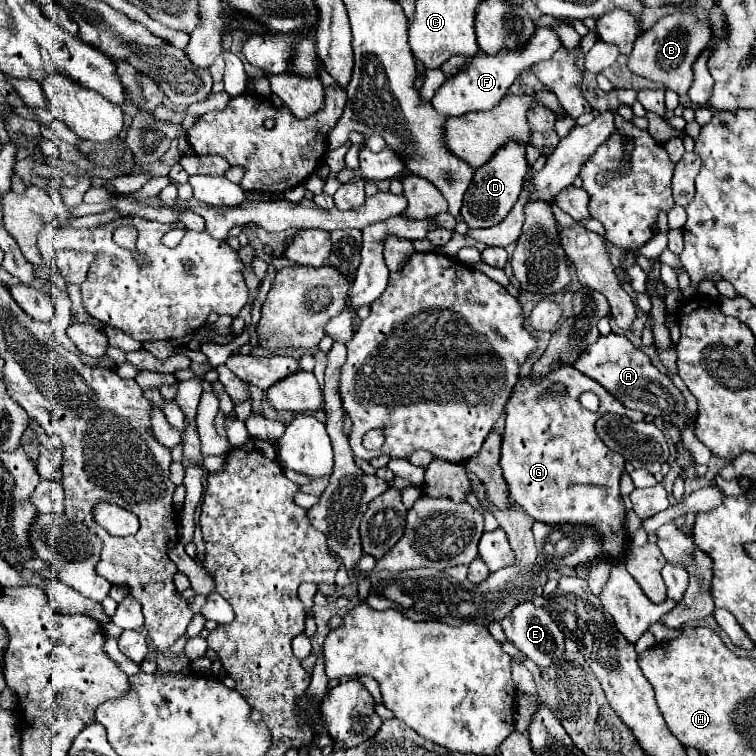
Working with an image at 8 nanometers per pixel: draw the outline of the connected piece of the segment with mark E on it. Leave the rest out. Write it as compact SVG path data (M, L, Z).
M527 602L527 604L517 604L513 608L513 612L509 616L505 616L501 620L501 626L503 626L503 632L507 636L509 642L513 642L517 646L519 652L523 652L525 656L529 656L535 664L539 666L549 666L551 662L563 658L563 632L557 628L557 624L553 622L553 618L549 616L549 612L541 606L535 606L533 602Z

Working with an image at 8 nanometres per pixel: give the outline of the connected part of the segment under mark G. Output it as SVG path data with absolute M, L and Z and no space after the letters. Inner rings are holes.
M573 366L559 368L557 372L551 372L547 378L543 378L539 382L535 382L531 378L519 380L505 406L507 422L505 422L503 446L501 446L501 468L503 468L503 476L509 484L511 498L523 510L527 510L529 516L533 516L537 522L545 522L545 524L583 524L583 526L599 528L599 538L603 540L603 552L607 552L607 556L613 560L623 560L625 546L631 544L631 538L627 536L625 526L623 526L625 506L623 506L623 498L619 494L619 480L623 474L625 460L621 454L609 450L595 432L595 422L605 412L623 414L635 422L643 420L643 416L645 416L639 410L631 410L631 408L625 408L623 404L619 404L619 400L615 400L615 396L611 396L611 392L607 392L601 384L595 384L595 380L579 374ZM553 384L563 384L565 392L549 394L547 390ZM585 390L593 390L599 396L601 404L599 404L597 412L589 412L581 406L579 396ZM579 474L589 474L589 482L581 484L577 478Z

